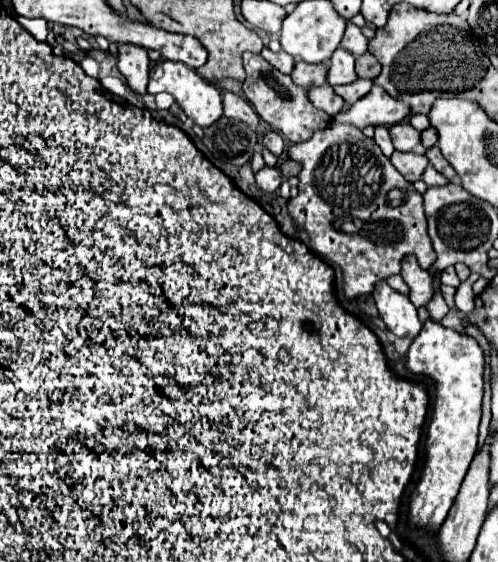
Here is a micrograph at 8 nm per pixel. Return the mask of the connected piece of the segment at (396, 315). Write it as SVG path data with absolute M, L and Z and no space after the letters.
M380 280L372 292L382 320L394 336L416 336L422 328L418 320L418 310L412 306L406 294L400 294L388 286L386 280Z

